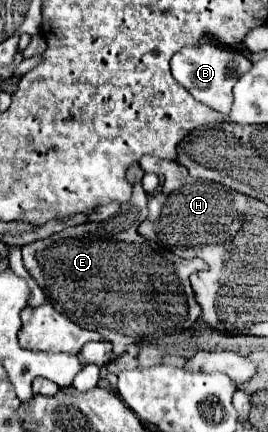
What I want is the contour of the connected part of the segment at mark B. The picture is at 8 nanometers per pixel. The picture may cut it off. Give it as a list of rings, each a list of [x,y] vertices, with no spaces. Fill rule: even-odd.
[[[204,43],[204,45],[180,49],[172,57],[170,67],[172,67],[174,79],[178,83],[182,83],[198,101],[210,105],[212,109],[216,109],[220,113],[228,113],[230,105],[232,105],[232,87],[236,85],[240,75],[244,75],[252,67],[252,63],[238,51],[230,51],[222,45]]]

